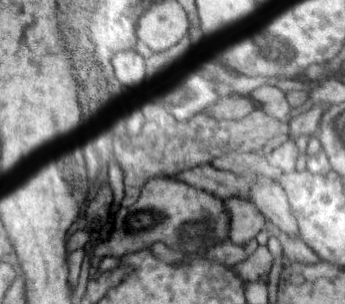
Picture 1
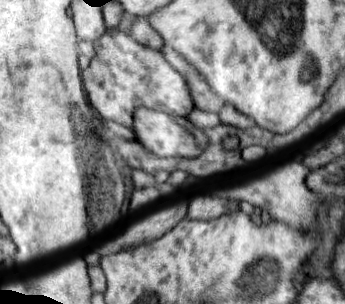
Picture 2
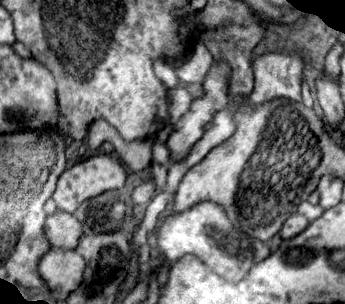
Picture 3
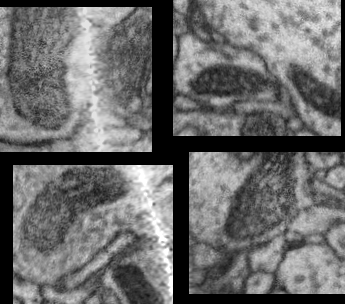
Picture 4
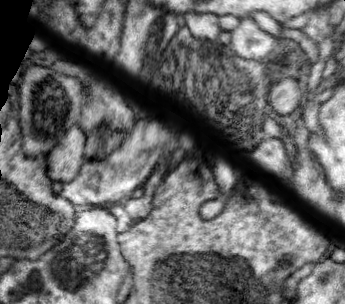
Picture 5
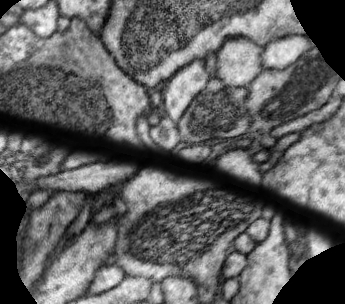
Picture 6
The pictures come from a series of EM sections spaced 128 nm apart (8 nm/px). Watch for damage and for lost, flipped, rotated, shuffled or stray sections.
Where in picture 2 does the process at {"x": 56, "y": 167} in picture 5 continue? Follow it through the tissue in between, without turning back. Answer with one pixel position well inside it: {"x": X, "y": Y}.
{"x": 140, "y": 0}

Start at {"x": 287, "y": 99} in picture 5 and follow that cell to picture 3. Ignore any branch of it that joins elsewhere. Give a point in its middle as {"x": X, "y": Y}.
{"x": 329, "y": 95}

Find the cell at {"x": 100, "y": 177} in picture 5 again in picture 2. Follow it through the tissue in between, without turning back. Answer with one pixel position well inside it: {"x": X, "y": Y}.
{"x": 87, "y": 16}

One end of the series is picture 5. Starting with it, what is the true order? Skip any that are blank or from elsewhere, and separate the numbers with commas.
5, 3, 6, 4, 1, 2

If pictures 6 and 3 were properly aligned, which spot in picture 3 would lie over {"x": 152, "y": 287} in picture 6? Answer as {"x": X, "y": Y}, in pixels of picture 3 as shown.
{"x": 332, "y": 116}

